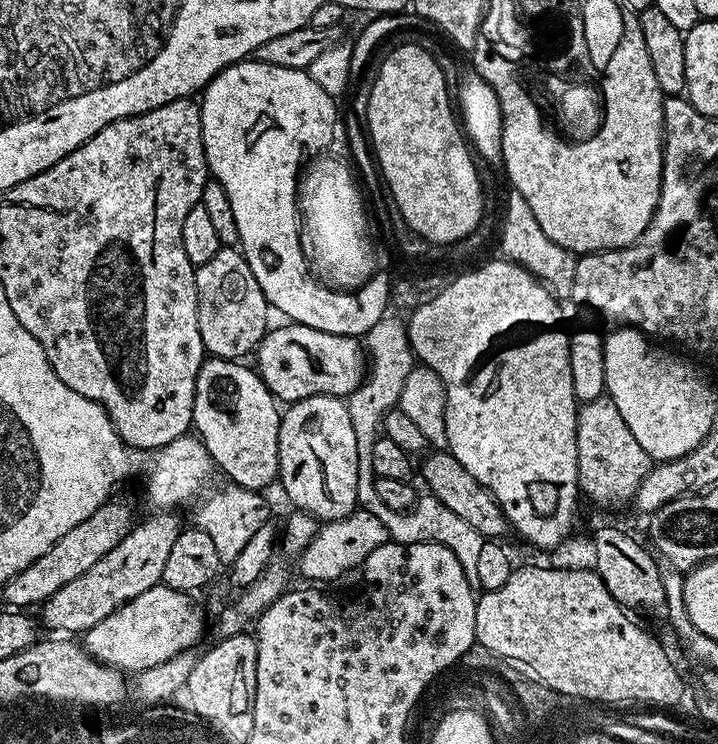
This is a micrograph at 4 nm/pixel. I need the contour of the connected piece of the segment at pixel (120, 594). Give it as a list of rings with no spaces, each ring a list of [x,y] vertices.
[[[160,510],[160,511],[157,511],[157,513],[158,513],[157,516],[146,517],[145,520],[141,522],[141,524],[139,521],[139,523],[137,523],[135,527],[133,527],[132,531],[126,534],[126,538],[122,538],[122,542],[118,542],[118,546],[114,546],[114,550],[110,550],[110,554],[106,554],[106,558],[98,558],[98,562],[94,562],[94,566],[90,566],[90,570],[86,570],[86,574],[81,574],[79,578],[74,578],[74,582],[66,582],[66,586],[62,586],[62,590],[58,590],[58,594],[50,594],[50,598],[48,600],[45,600],[42,607],[39,609],[39,612],[41,611],[40,612],[41,617],[39,616],[39,619],[42,621],[42,624],[43,624],[42,619],[44,619],[45,626],[48,628],[53,628],[53,630],[56,631],[53,633],[56,633],[56,634],[76,634],[72,632],[77,632],[77,634],[83,634],[85,632],[88,632],[94,626],[98,626],[98,622],[102,622],[102,618],[110,618],[110,614],[114,614],[115,612],[117,612],[117,610],[119,610],[121,606],[124,605],[126,602],[130,602],[134,598],[138,598],[138,594],[146,594],[146,590],[150,590],[156,584],[161,583],[161,581],[163,581],[163,578],[164,578],[164,571],[166,570],[166,558],[170,558],[170,550],[171,548],[174,547],[174,542],[178,542],[178,534],[180,533],[180,531],[182,531],[182,523],[180,524],[179,518],[175,516],[177,514],[175,511]]]

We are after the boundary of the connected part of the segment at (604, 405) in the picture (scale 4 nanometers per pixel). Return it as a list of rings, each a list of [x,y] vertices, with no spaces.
[[[609,396],[585,400],[576,413],[576,453],[580,491],[600,504],[624,504],[633,499],[654,463],[622,419]]]

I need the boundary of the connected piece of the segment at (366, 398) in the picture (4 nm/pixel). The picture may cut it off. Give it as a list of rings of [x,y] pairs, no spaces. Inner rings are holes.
[[[385,314],[378,322],[374,322],[374,326],[366,334],[366,356],[370,367],[364,383],[346,400],[350,410],[350,422],[354,422],[354,438],[358,438],[358,452],[364,452],[364,460],[368,460],[376,437],[381,435],[385,414],[399,405],[404,383],[414,367],[407,323],[392,315]]]

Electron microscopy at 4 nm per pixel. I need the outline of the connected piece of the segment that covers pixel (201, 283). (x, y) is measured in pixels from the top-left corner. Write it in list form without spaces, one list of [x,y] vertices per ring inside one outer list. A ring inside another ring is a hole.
[[[222,246],[210,262],[196,268],[198,294],[198,330],[202,334],[204,351],[209,357],[239,361],[244,355],[255,353],[265,332],[269,331],[270,305],[254,278],[254,270],[246,262],[243,252],[232,246]]]

